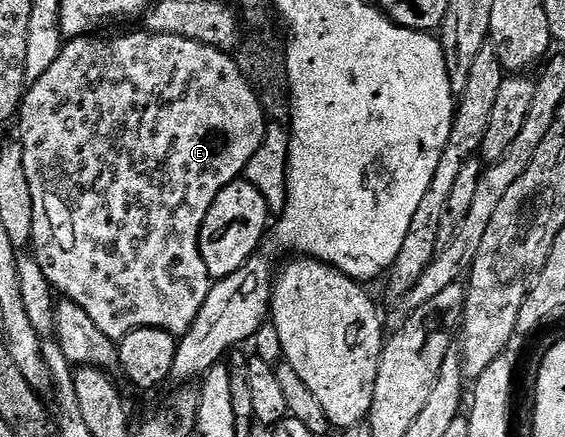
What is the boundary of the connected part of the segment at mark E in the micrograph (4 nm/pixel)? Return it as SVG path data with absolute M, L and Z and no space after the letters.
M151 32L143 33L124 34L121 38L85 36L65 41L61 45L60 55L42 72L40 78L35 79L25 89L24 101L20 103L20 113L18 115L18 123L20 122L20 135L18 135L20 156L22 158L22 168L26 174L26 184L30 186L30 200L32 201L32 212L34 214L30 246L31 249L36 249L34 251L36 263L42 268L42 272L46 272L46 280L52 285L53 291L57 295L63 296L67 301L78 304L78 308L82 308L82 312L86 312L86 316L90 316L90 320L94 320L94 324L98 324L98 328L102 328L102 332L106 337L113 340L124 338L132 330L137 330L138 328L158 328L159 330L165 330L179 336L188 331L190 324L194 324L194 316L198 316L198 312L208 295L208 290L213 284L213 279L208 277L206 264L202 264L202 256L200 255L200 229L202 228L202 220L206 220L206 212L210 212L210 204L214 204L214 196L218 196L218 192L222 192L222 188L226 184L237 181L243 175L249 162L257 157L256 149L259 148L260 141L264 138L264 114L260 111L260 106L262 107L261 99L258 97L252 84L241 74L235 57L231 53L218 50L214 46L207 46L201 42L186 40L182 36L154 34Z

